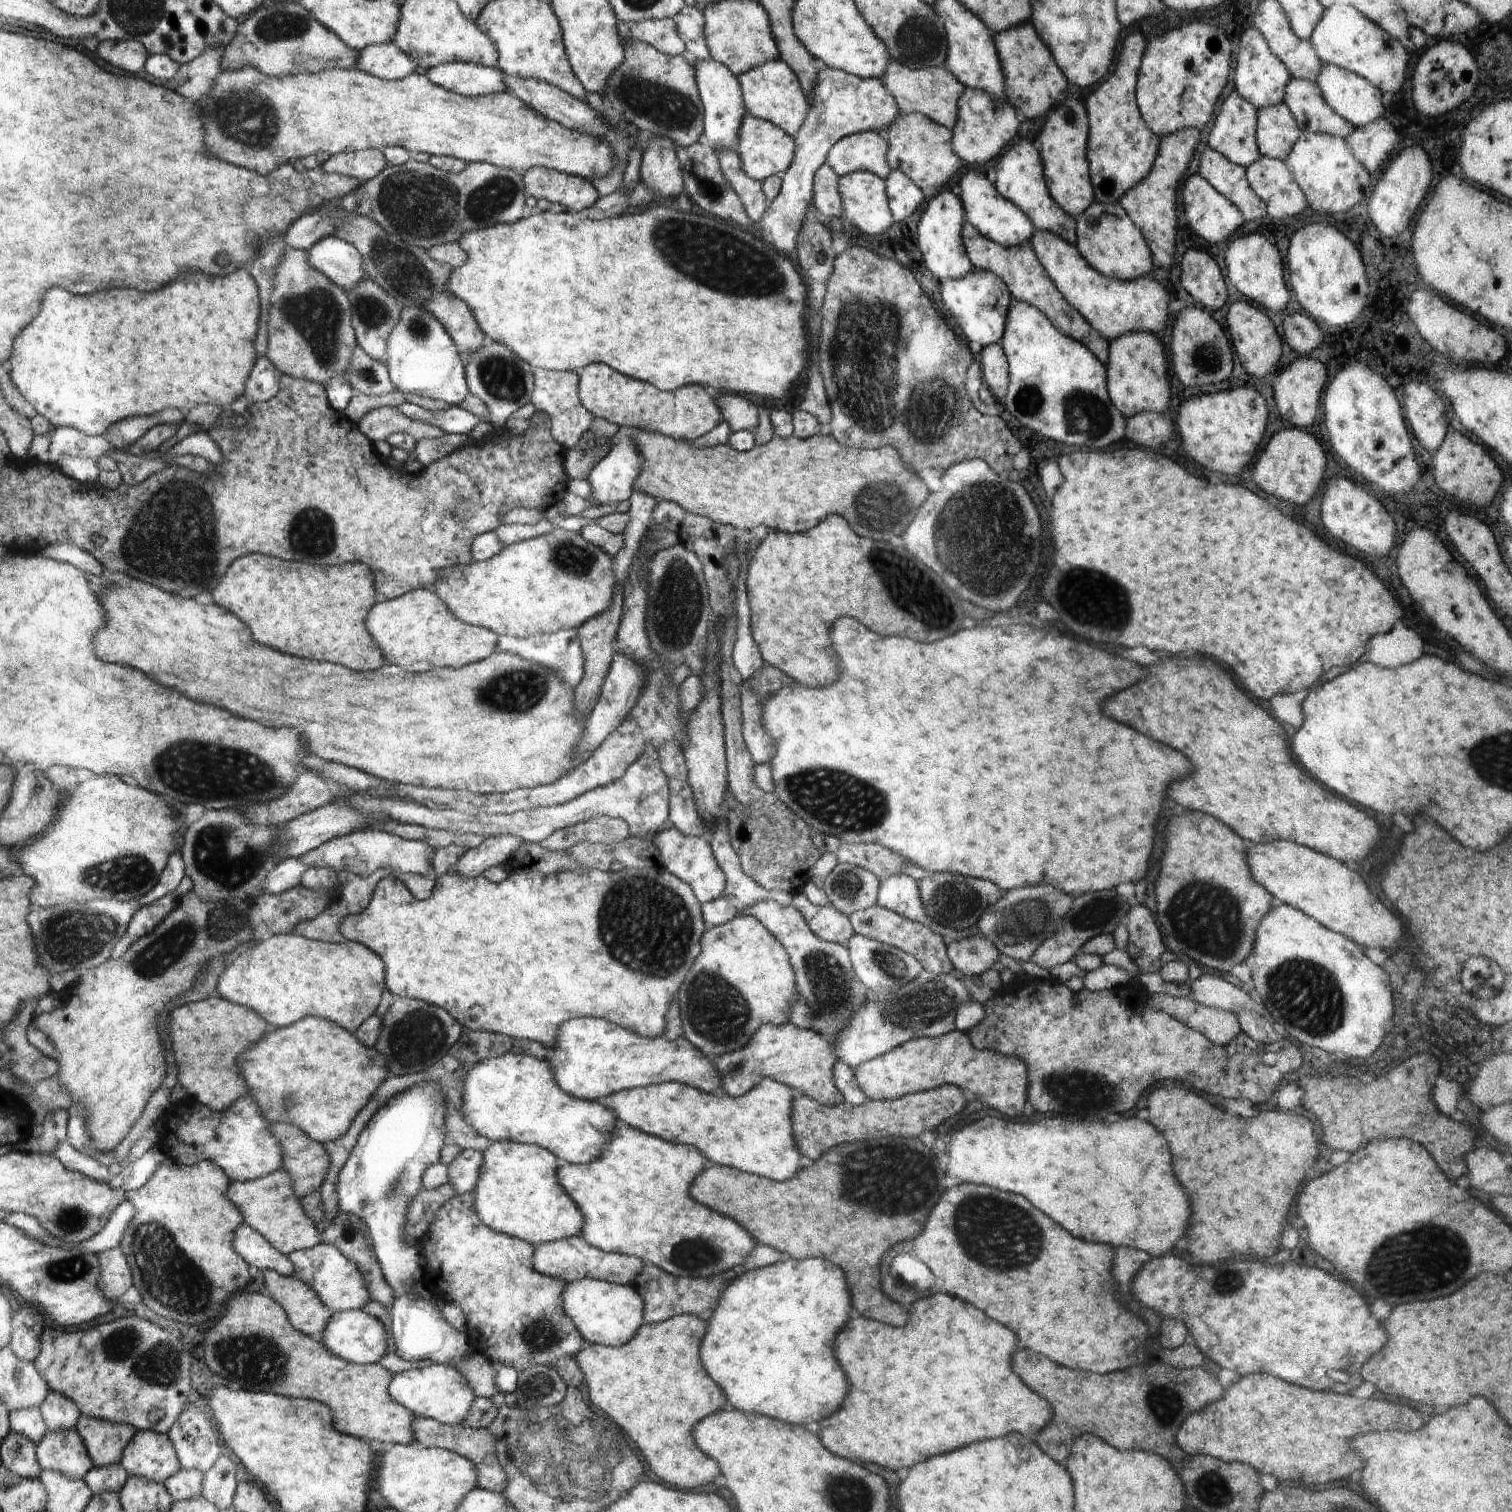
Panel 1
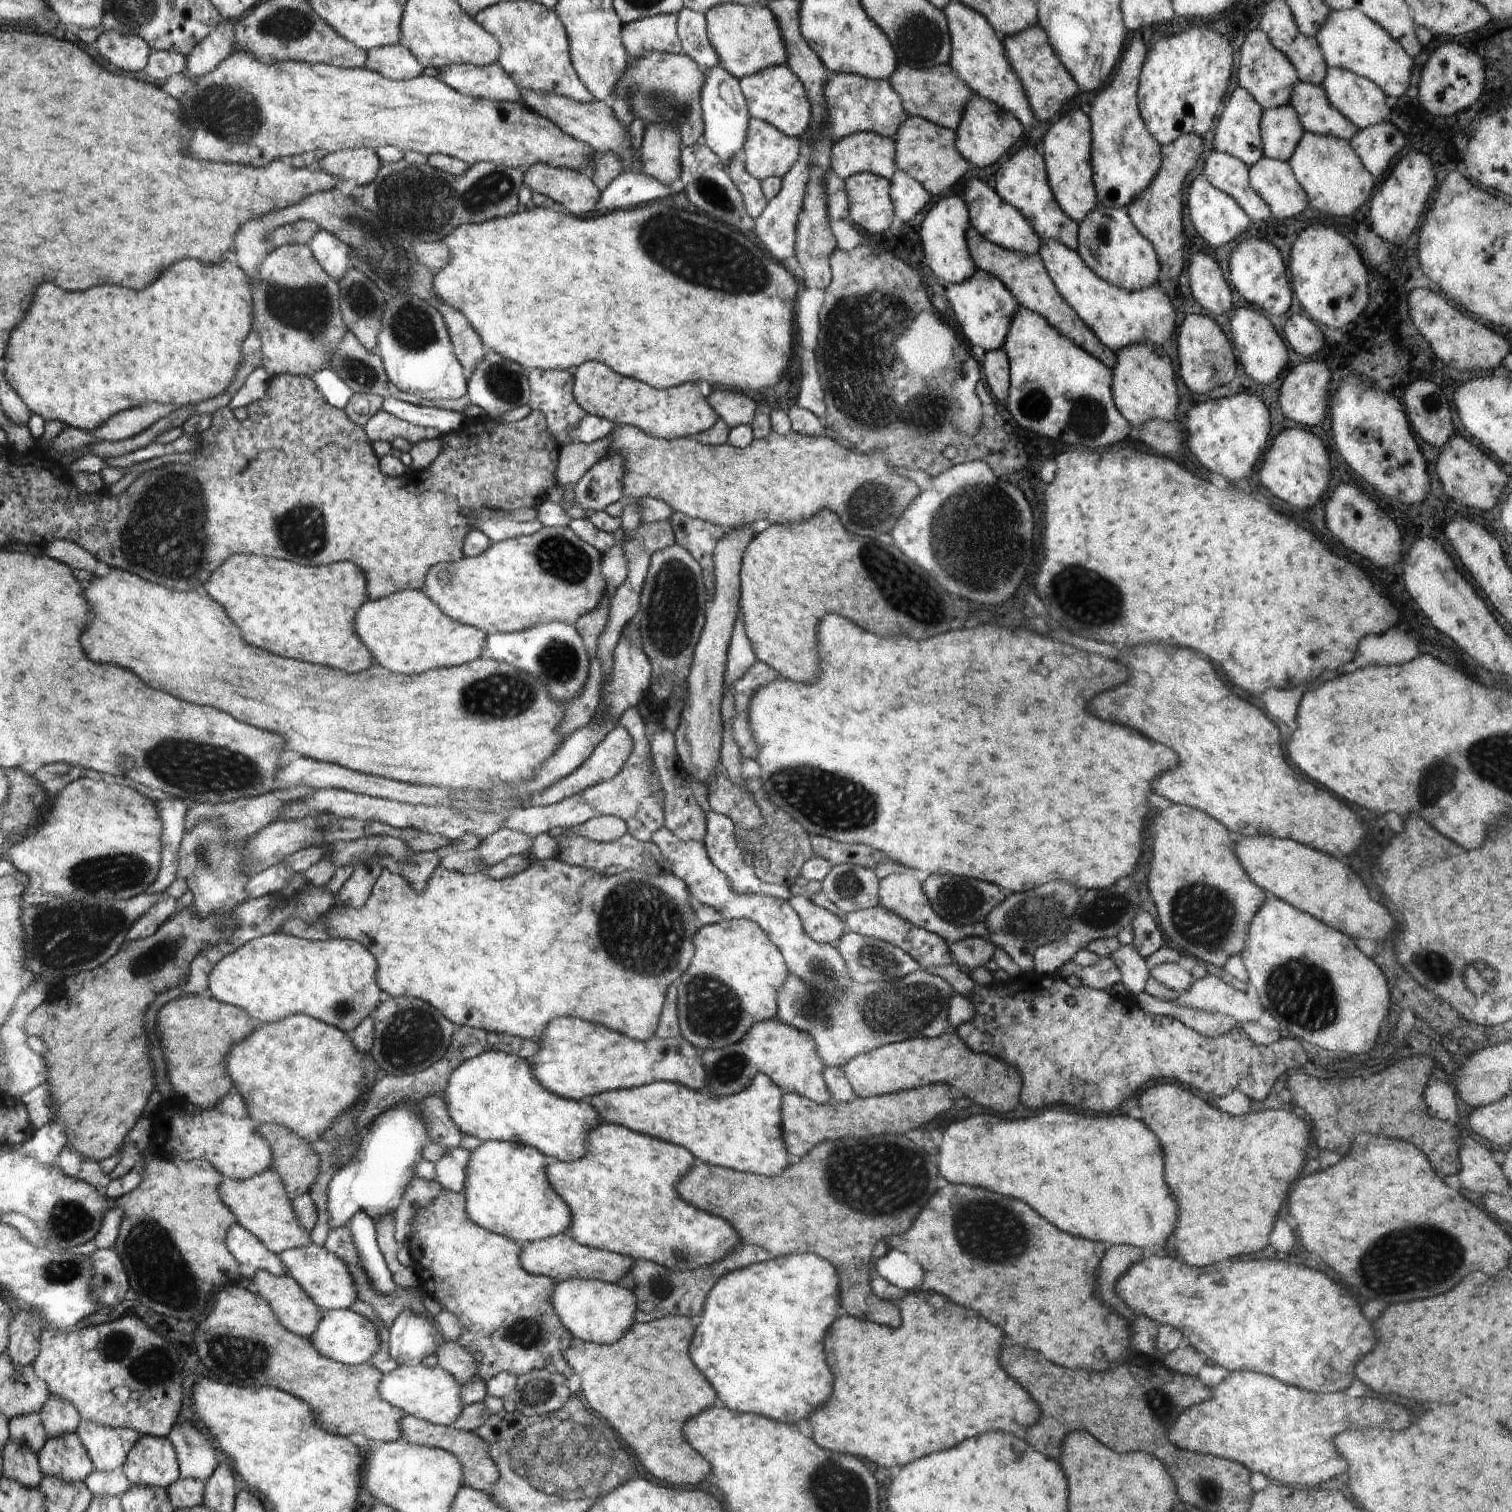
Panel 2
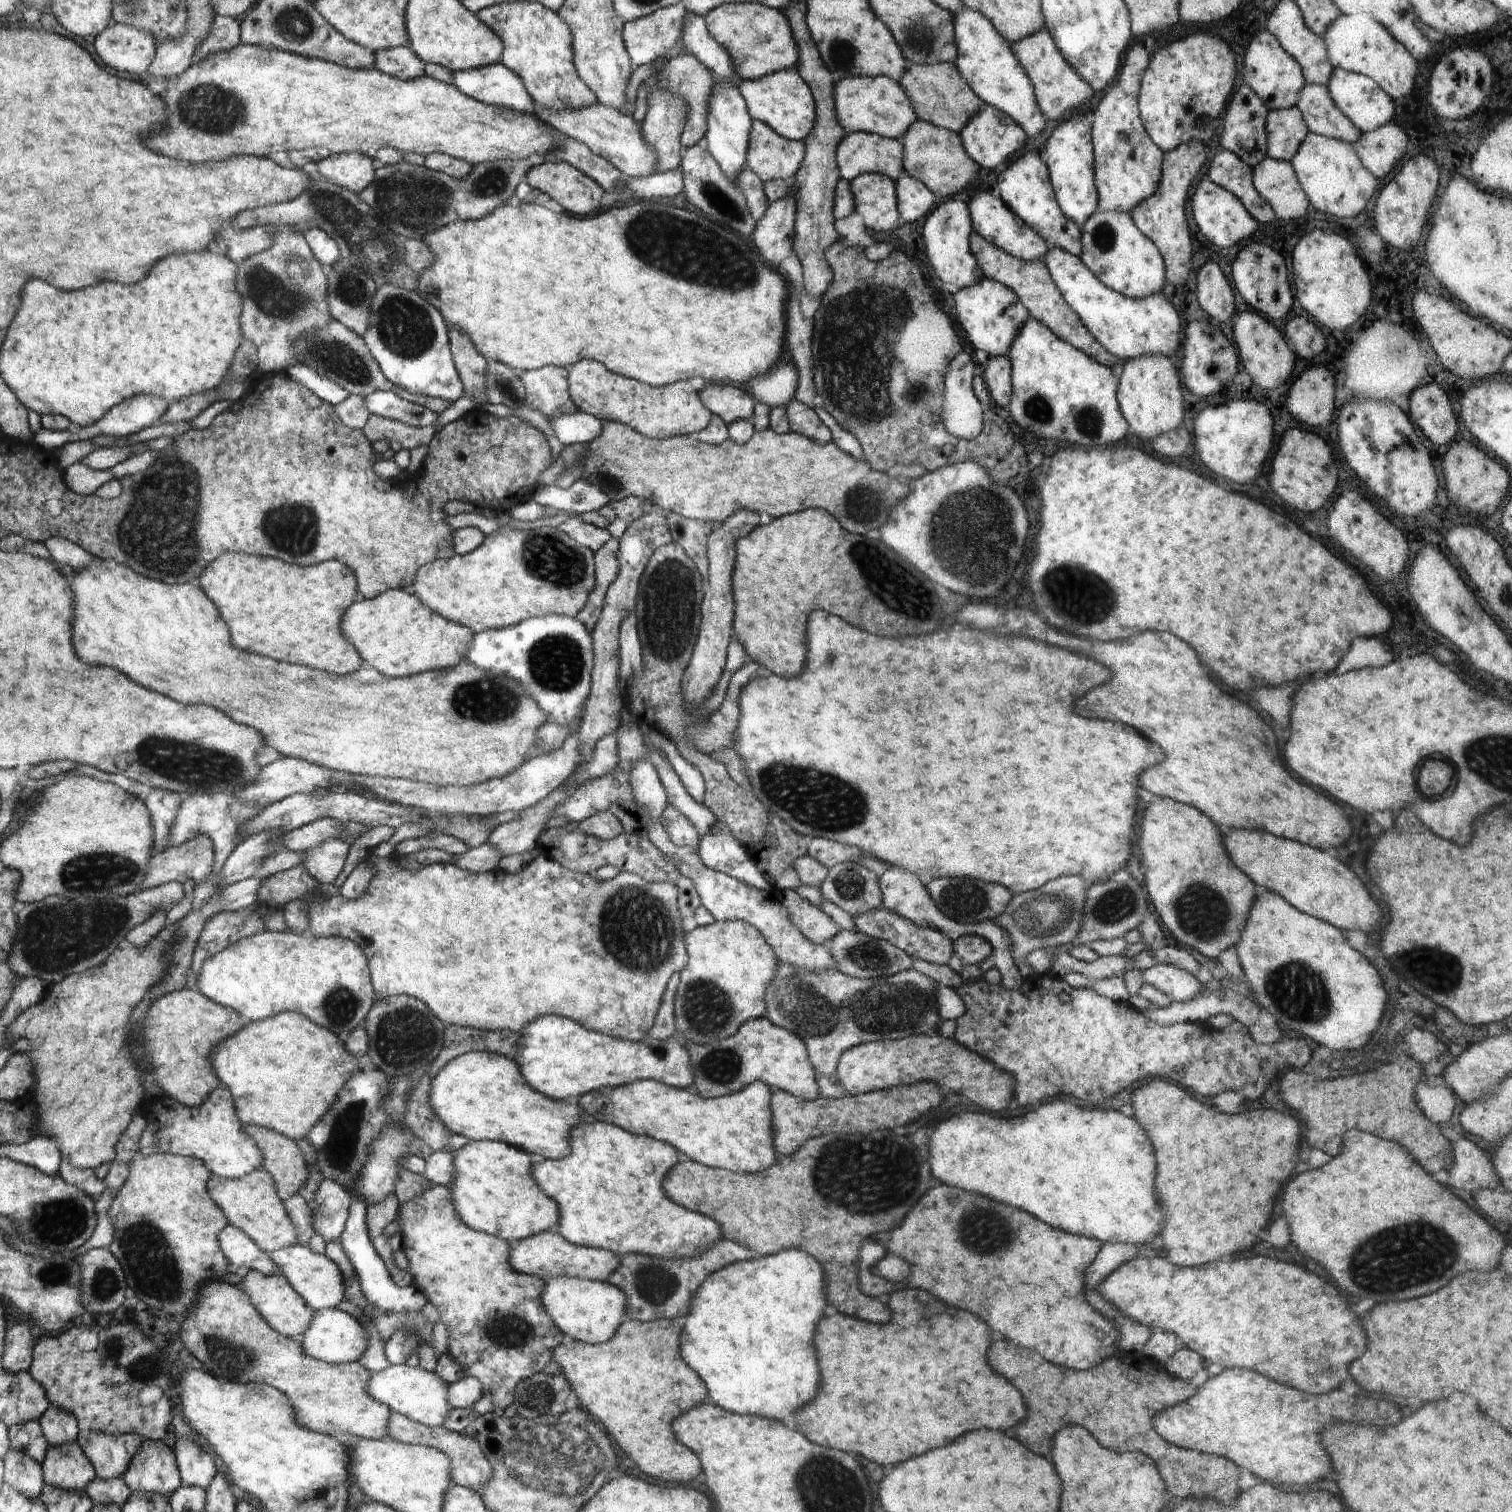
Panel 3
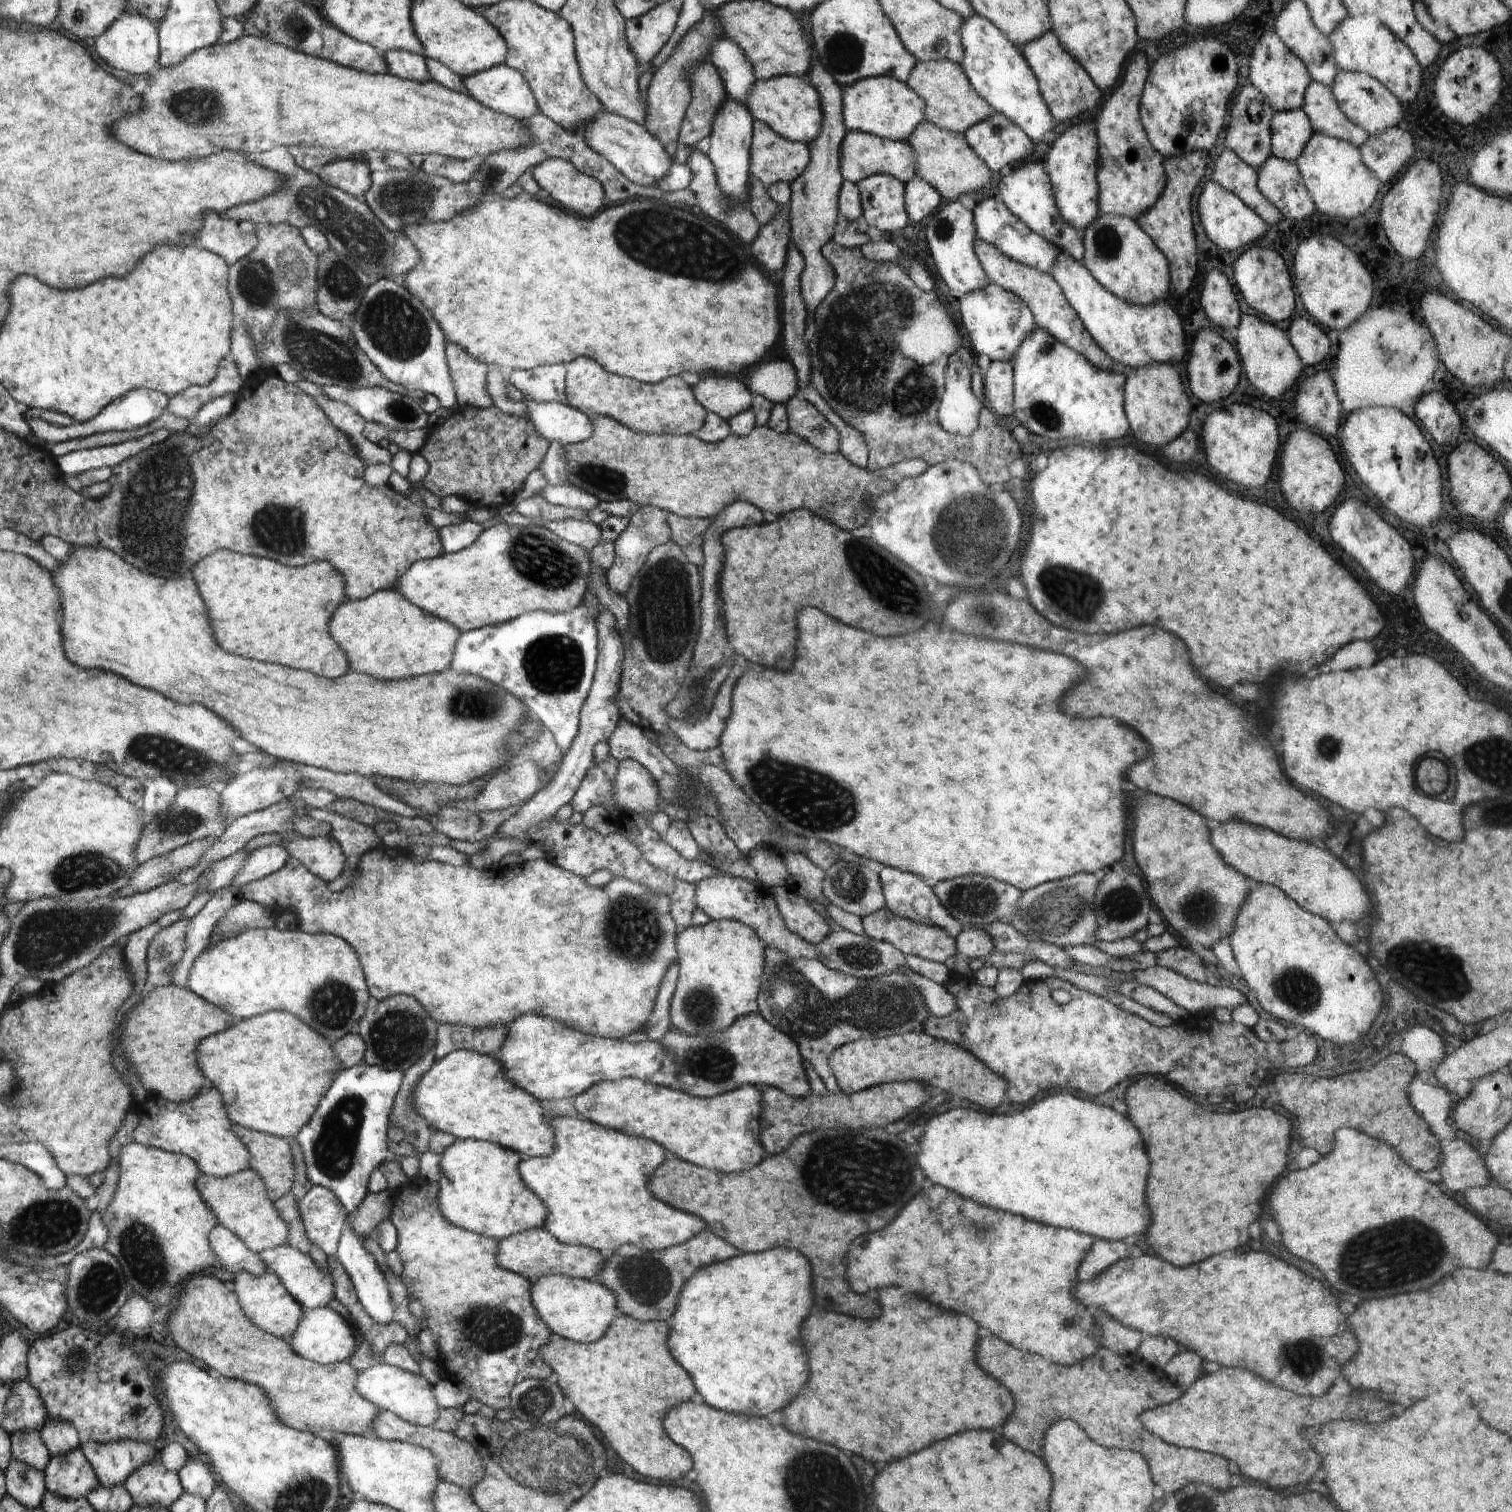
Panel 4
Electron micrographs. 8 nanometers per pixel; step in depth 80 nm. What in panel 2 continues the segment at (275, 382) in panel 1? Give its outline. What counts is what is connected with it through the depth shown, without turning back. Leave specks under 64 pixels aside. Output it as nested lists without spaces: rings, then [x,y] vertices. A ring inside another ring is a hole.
[[[260,365],[255,368],[245,379],[243,385],[232,395],[230,403],[227,405],[230,410],[246,408],[253,402],[258,402],[266,394],[269,380],[272,377]]]

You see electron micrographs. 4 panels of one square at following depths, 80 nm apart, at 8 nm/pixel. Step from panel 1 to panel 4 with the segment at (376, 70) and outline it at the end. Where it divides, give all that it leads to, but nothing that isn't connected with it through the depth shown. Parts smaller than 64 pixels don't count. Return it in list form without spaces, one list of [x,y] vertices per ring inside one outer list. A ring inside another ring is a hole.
[[[398,49],[383,55],[390,74],[414,82],[434,81],[428,73],[424,56]]]

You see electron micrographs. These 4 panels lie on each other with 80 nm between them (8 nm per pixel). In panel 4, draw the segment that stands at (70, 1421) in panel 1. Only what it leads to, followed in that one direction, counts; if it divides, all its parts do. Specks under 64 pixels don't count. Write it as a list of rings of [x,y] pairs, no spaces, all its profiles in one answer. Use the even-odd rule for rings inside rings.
[[[49,1414],[44,1426],[39,1431],[52,1457],[80,1446],[77,1430],[69,1422],[55,1419],[50,1417]]]

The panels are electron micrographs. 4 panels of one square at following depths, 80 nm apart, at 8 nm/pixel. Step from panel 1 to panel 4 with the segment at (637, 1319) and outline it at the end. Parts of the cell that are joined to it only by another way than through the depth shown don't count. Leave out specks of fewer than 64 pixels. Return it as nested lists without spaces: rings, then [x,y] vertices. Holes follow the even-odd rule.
[[[548,1275],[541,1276],[532,1283],[532,1299],[538,1314],[552,1329],[553,1334],[561,1337],[578,1340],[578,1342],[596,1342],[606,1334],[619,1314],[616,1293],[596,1280]]]

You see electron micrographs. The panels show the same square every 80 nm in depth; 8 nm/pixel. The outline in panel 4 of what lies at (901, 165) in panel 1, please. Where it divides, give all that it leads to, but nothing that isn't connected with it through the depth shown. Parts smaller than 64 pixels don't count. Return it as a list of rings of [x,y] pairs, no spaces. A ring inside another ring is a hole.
[[[924,120],[906,142],[915,152],[916,177],[933,186],[946,200],[958,201],[960,194],[972,194],[990,180],[991,170],[970,148],[964,133],[941,129],[930,121]]]

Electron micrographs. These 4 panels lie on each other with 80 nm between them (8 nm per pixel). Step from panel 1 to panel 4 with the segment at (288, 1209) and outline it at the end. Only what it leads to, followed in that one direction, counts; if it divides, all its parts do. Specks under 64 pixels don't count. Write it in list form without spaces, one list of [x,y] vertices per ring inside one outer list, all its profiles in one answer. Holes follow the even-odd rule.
[[[246,1169],[236,1175],[227,1177],[215,1177],[202,1173],[197,1178],[197,1187],[201,1192],[202,1198],[217,1217],[218,1224],[224,1225],[232,1232],[237,1233],[241,1237],[241,1240],[245,1241],[254,1252],[259,1253],[280,1245],[288,1244],[289,1225],[281,1216],[281,1213],[277,1211],[277,1207],[273,1203],[274,1200],[266,1190],[265,1181],[261,1177],[261,1174],[257,1173],[254,1169]]]

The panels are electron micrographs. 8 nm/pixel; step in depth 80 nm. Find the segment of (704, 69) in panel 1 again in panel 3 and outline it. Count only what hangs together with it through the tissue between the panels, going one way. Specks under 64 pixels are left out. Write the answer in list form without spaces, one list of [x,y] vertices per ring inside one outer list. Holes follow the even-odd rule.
[[[724,79],[716,80],[709,96],[708,130],[705,137],[708,152],[717,160],[722,172],[735,182],[735,176],[746,166],[745,160],[752,128],[752,117],[738,87]]]

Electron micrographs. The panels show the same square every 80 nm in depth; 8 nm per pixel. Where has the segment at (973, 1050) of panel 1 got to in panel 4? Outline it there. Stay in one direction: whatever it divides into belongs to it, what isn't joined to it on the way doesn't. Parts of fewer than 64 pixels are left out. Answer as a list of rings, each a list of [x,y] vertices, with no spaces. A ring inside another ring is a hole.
[[[926,1031],[860,1039],[838,1047],[829,1058],[837,1083],[846,1094],[860,1092],[882,1083],[918,1081],[930,1088],[941,1088],[982,1108],[996,1108],[1008,1084],[996,1072],[990,1072],[979,1058],[965,1048],[931,1037]]]

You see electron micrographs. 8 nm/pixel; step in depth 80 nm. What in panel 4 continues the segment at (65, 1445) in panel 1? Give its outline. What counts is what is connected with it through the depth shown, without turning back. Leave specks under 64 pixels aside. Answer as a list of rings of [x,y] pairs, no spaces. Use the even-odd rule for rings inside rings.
[[[79,1448],[51,1456],[43,1473],[47,1490],[69,1499],[87,1498],[100,1484],[93,1465]]]

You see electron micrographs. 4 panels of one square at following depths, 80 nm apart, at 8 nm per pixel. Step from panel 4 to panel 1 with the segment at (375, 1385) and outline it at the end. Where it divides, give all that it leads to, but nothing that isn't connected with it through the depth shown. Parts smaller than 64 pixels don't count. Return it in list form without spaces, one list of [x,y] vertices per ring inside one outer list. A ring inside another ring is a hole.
[[[432,1363],[424,1368],[413,1368],[392,1374],[390,1394],[398,1404],[409,1408],[420,1417],[428,1417],[444,1424],[459,1425],[470,1414],[471,1404],[476,1398],[466,1378],[455,1368],[442,1363]]]

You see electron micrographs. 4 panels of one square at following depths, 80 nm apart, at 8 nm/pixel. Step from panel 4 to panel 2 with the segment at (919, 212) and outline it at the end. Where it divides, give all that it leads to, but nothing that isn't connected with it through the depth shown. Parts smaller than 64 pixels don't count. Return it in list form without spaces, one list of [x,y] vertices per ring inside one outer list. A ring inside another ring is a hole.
[[[896,171],[889,180],[890,196],[896,218],[908,222],[914,218],[930,200],[930,195],[922,185],[905,172]]]

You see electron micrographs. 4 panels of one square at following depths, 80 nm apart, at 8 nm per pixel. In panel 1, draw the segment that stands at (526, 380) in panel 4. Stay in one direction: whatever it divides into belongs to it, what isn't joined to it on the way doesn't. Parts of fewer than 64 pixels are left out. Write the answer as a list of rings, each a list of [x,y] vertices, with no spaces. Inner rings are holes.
[[[540,367],[534,369],[537,386],[533,394],[533,405],[538,412],[548,414],[550,433],[565,450],[574,449],[574,446],[580,442],[582,434],[590,429],[595,419],[580,402],[577,389],[579,375],[577,371],[549,371]]]

